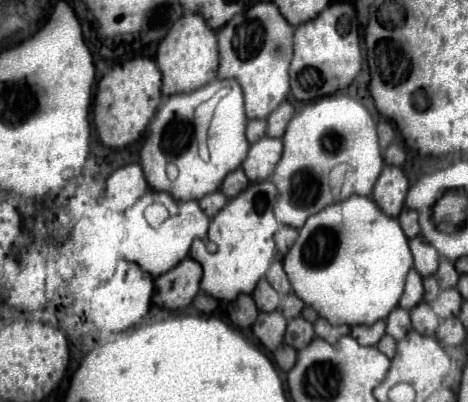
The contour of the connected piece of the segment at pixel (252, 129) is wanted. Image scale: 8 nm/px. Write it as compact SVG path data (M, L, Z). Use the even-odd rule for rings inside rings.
M248 120L248 128L246 128L246 138L250 144L254 144L256 140L260 140L266 134L266 120Z

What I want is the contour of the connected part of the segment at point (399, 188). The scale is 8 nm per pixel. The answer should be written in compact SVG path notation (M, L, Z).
M384 166L380 178L376 180L372 200L376 200L376 204L380 204L384 212L388 212L388 216L396 218L404 206L406 192L408 192L408 178L404 176L404 172L396 166Z

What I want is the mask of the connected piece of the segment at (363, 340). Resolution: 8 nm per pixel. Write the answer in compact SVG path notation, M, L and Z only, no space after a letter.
M380 320L372 326L352 326L352 338L356 338L364 346L376 346L378 340L386 332L386 322Z

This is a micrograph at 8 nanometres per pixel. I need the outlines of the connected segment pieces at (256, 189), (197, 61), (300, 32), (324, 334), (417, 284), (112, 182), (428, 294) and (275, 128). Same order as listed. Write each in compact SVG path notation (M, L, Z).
M270 180L250 184L240 196L228 200L228 204L210 220L210 228L206 240L216 244L218 250L210 252L206 248L206 240L194 240L190 248L190 256L202 266L202 282L200 288L216 300L236 300L240 294L252 294L258 280L266 274L274 258L274 234L278 230L278 222L274 218L278 190Z
M186 14L174 22L166 38L158 46L158 68L162 72L162 92L164 96L194 92L216 80L218 72L218 48L216 34L200 14Z
M332 4L320 16L304 22L294 32L294 58L290 62L290 92L296 100L314 100L344 90L360 72L362 52L354 8Z
M320 318L320 320L314 324L314 332L316 332L318 338L328 340L330 344L336 344L338 338L350 334L350 326L332 326L332 324L328 324L328 320Z
M412 268L406 276L406 288L404 288L404 294L400 298L400 306L410 310L414 308L418 302L422 300L422 276Z
M126 164L106 180L106 196L126 206L132 206L140 196L146 194L146 190L148 184L140 164Z
M428 276L428 278L424 278L424 302L428 302L428 304L430 304L432 300L436 300L438 292L440 292L438 280L436 280L434 276Z
M282 102L270 116L268 116L268 136L282 138L288 126L288 120L294 114L294 106L290 102Z

